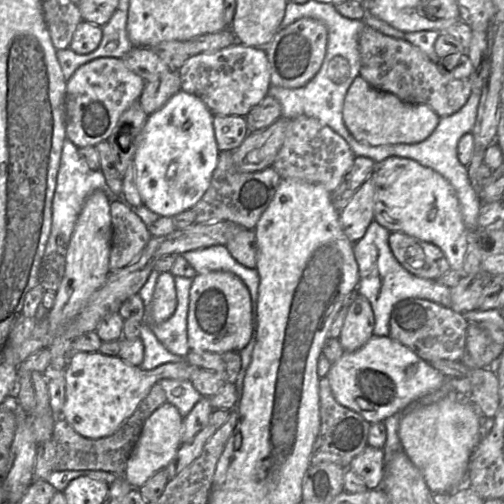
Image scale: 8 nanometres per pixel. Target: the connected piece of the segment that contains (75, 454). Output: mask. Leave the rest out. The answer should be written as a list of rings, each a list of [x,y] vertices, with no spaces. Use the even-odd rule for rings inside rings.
[[[156,383],[148,396],[141,401],[133,415],[114,434],[99,439],[89,439],[81,436],[66,420],[62,417],[57,417],[52,435],[52,441],[56,448],[52,471],[98,470],[123,476],[127,462],[140,437],[145,421],[166,402],[167,397],[165,391]]]

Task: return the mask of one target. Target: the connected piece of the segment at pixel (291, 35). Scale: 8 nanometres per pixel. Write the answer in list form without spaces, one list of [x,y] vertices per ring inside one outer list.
[[[301,18],[277,31],[266,46],[273,86],[299,88],[306,85],[320,70],[326,55],[328,30],[326,25],[313,18]]]

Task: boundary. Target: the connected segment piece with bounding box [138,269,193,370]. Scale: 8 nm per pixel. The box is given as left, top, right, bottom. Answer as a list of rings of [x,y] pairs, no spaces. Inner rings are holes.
[[[153,269],[146,283],[139,291],[138,295],[142,298],[146,309],[146,322],[142,323],[140,339],[144,344],[144,359],[140,368],[144,370],[153,370],[167,363],[176,363],[186,361],[186,357],[190,352],[188,344],[187,324],[189,311],[190,289],[193,278],[174,276],[175,287],[177,292],[177,308],[174,314],[161,324],[154,324],[149,320],[150,305],[152,303],[154,288],[159,278],[160,272]]]

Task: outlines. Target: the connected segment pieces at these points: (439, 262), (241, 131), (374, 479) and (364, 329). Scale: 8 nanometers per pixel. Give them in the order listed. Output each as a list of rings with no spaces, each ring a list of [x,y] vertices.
[[[400,232],[390,233],[388,242],[400,265],[417,277],[436,281],[451,270],[441,249],[432,243]]]
[[[214,115],[213,127],[220,151],[234,151],[249,134],[245,117]]]
[[[367,445],[351,461],[348,469],[360,476],[369,490],[381,488],[385,469],[383,449]]]
[[[358,295],[349,307],[341,333],[340,343],[345,352],[353,352],[365,345],[374,335],[375,318],[369,301]]]

